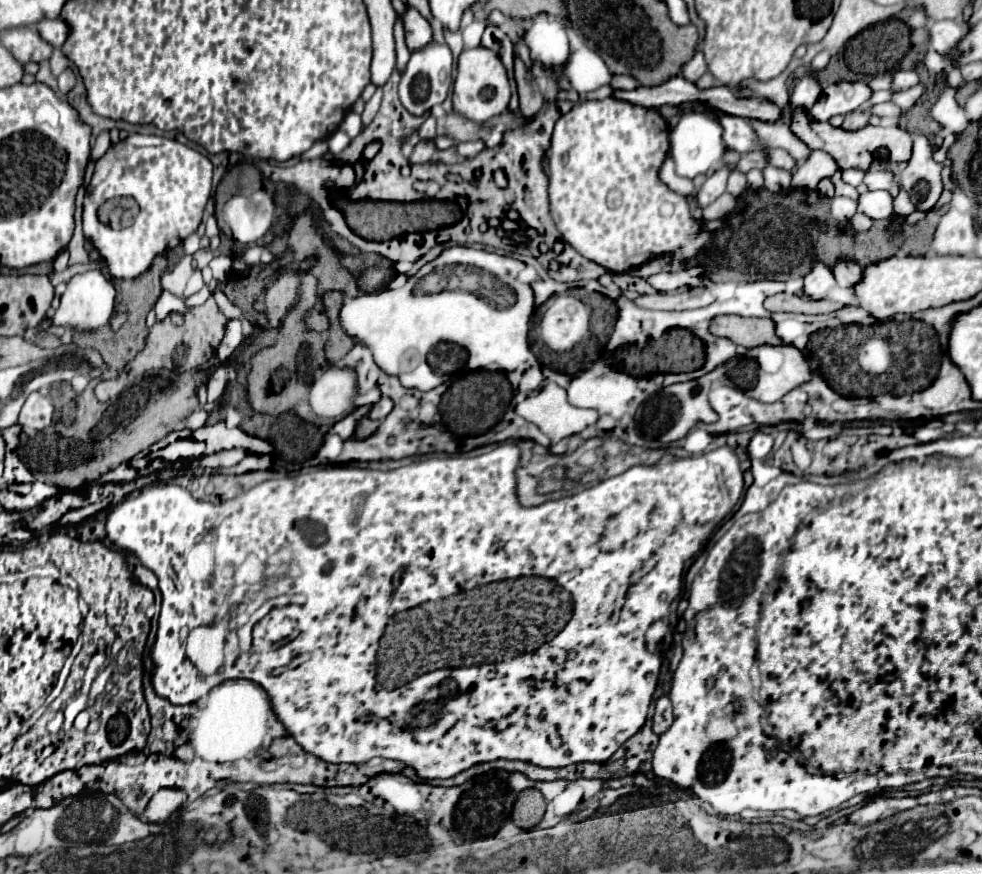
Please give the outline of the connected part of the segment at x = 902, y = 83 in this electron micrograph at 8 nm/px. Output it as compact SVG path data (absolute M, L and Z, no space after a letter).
M898 70L892 74L894 88L892 90L906 90L908 86L918 84L918 74L914 70Z

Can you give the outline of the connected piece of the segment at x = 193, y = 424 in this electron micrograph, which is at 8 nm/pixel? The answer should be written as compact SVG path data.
M194 410L194 412L184 420L184 428L188 428L188 430L198 430L200 426L204 426L206 418L208 418L208 412L204 412L204 410Z

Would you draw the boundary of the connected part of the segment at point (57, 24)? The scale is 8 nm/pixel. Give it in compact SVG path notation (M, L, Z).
M44 18L42 20L42 38L52 48L60 48L62 42L66 40L66 22L62 22L60 18L56 18L56 20Z

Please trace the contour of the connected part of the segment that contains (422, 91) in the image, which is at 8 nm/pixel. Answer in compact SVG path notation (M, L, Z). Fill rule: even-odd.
M430 42L424 48L410 54L406 70L402 72L400 80L400 102L406 106L410 114L426 114L434 104L442 104L452 84L452 52L448 44Z

